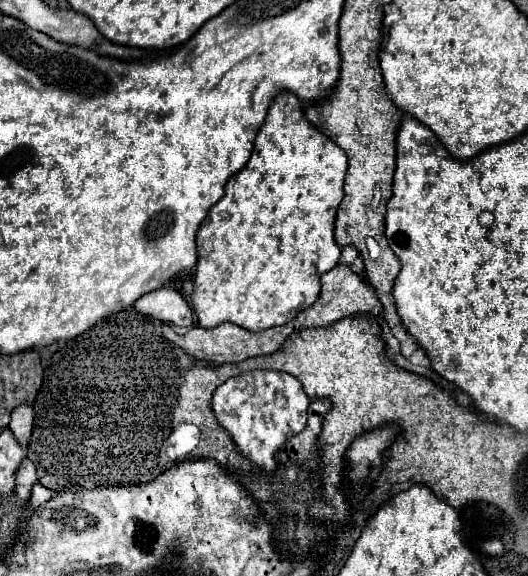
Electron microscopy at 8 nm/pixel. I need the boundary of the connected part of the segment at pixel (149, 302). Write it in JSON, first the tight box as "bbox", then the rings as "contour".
{"bbox":[134,287,192,327],"contour":[[[160,287],[148,295],[142,295],[134,307],[136,311],[142,311],[144,315],[156,317],[164,323],[192,327],[192,311],[186,299],[172,287]]]}

